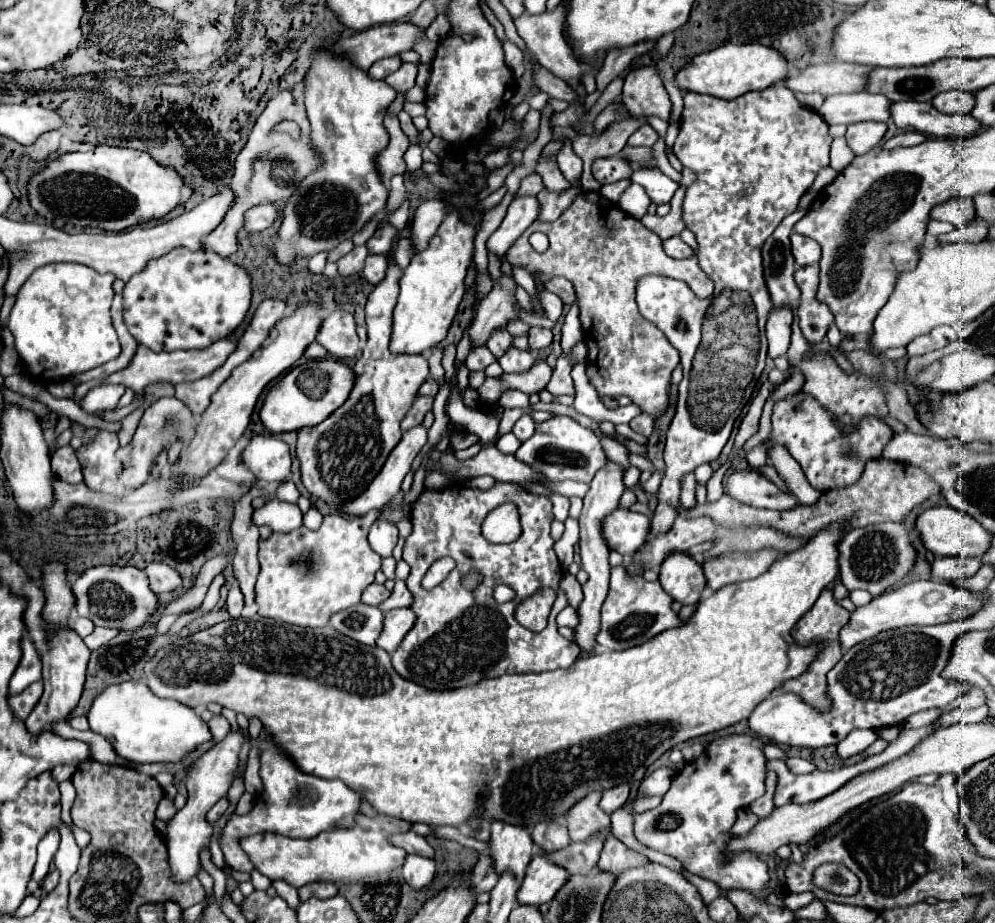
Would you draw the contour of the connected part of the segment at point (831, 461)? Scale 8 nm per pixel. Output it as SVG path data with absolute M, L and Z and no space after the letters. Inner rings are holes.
M802 390L788 394L774 404L772 412L772 430L768 436L768 450L776 444L788 448L790 456L802 466L812 488L828 492L832 488L852 486L860 480L864 462L882 458L884 446L892 440L894 432L880 418L860 418L850 432L840 430L836 418L824 410L810 394ZM846 452L852 452L852 458L846 458Z

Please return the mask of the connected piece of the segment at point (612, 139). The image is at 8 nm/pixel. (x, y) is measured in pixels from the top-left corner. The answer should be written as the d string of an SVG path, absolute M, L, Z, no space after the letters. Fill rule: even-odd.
M636 118L620 120L620 122L614 122L600 136L578 135L572 128L567 127L553 128L552 133L554 135L562 135L571 140L574 152L583 160L583 171L581 174L582 192L598 191L600 189L601 185L592 176L592 162L596 158L608 158L608 156L618 154L638 126L642 126L642 120L636 120Z

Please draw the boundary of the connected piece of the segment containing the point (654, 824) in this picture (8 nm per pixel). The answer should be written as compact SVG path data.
M730 734L724 738L716 738L710 742L702 756L686 764L672 780L670 790L664 794L662 804L656 810L644 812L644 814L634 814L634 834L636 838L658 852L664 852L680 862L686 862L686 870L690 874L702 876L706 880L712 880L720 888L740 888L748 890L752 894L762 894L768 888L770 876L768 876L768 866L764 860L760 860L756 854L742 850L742 852L732 852L732 868L724 868L724 860L728 858L728 842L732 838L730 828L734 826L738 818L738 808L748 808L754 800L764 796L766 792L766 756L764 756L764 744L766 740L752 736L752 734Z

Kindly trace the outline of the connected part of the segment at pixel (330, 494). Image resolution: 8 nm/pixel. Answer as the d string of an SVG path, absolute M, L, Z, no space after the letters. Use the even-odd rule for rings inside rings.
M390 258L386 278L374 288L366 302L368 342L354 364L354 388L348 400L324 422L298 430L296 456L300 460L302 482L306 490L332 508L352 502L368 482L382 470L388 454L400 442L400 420L412 406L418 388L428 376L428 360L422 354L392 354L388 350L392 332L392 310L398 298L398 280L402 272Z

